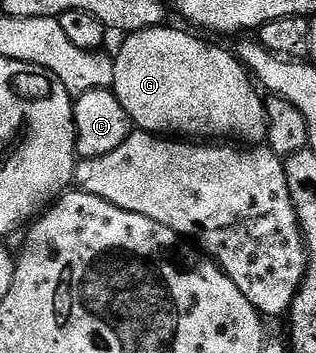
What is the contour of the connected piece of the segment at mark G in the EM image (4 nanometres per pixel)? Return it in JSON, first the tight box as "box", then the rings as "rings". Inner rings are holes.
{"box":[113,25,267,144],"rings":[[[168,25],[154,30],[135,30],[113,58],[113,94],[126,109],[138,131],[158,136],[180,136],[185,140],[232,140],[237,144],[261,144],[267,139],[266,99],[257,95],[258,87],[248,70],[221,46],[196,38],[188,29],[169,30]]]}

